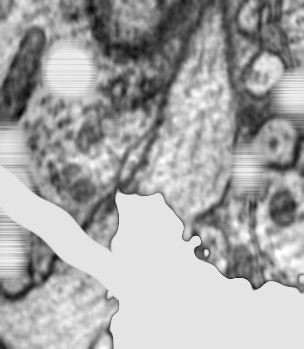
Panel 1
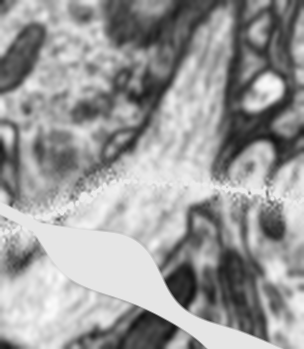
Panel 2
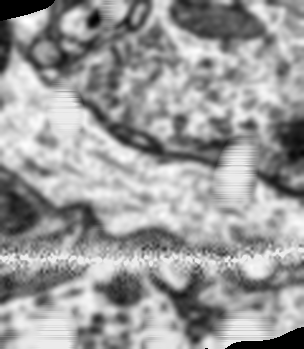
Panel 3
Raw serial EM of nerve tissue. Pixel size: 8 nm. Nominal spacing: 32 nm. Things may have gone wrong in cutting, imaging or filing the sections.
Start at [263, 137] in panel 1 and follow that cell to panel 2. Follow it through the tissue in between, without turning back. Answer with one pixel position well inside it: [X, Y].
[252, 166]

